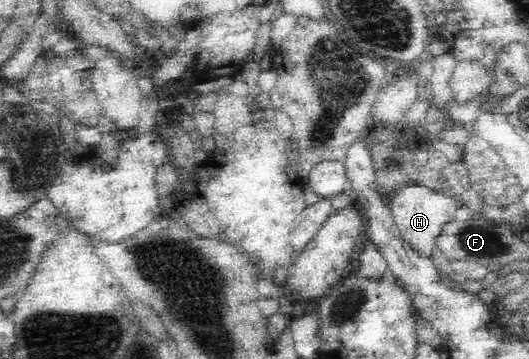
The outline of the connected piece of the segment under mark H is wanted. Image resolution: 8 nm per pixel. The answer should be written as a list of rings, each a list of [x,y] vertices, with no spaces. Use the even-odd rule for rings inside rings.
[[[409,183],[390,193],[386,197],[386,202],[394,220],[394,227],[398,229],[400,236],[420,257],[435,257],[434,241],[441,233],[442,225],[455,219],[458,209],[457,201],[451,197],[445,197],[429,187]]]

